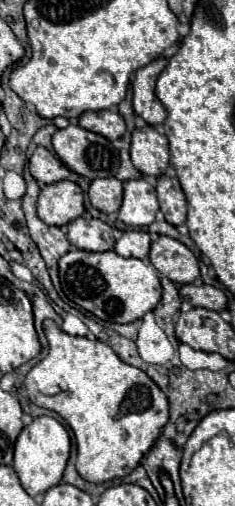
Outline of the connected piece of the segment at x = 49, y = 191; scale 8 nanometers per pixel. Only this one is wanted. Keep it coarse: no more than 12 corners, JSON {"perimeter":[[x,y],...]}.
{"perimeter":[[75,182],[43,186],[37,214],[49,226],[65,226],[85,212]]}

